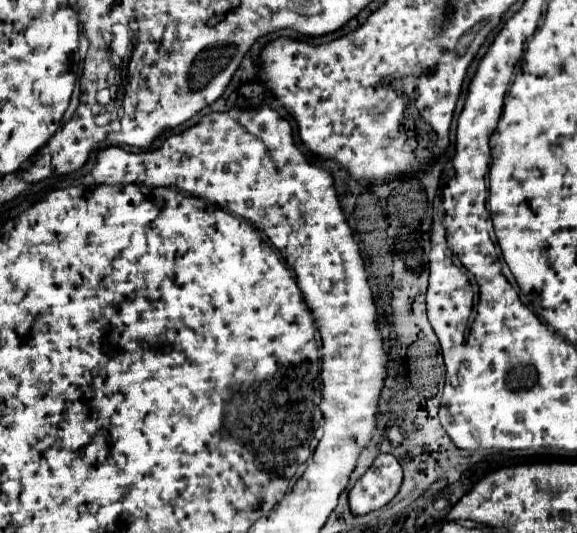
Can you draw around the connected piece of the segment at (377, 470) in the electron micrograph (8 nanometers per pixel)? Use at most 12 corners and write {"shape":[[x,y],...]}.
{"shape":[[381,454],[349,490],[355,516],[389,504],[403,482],[395,456]]}

